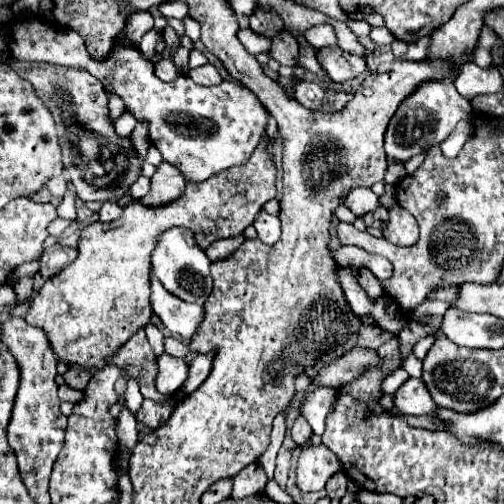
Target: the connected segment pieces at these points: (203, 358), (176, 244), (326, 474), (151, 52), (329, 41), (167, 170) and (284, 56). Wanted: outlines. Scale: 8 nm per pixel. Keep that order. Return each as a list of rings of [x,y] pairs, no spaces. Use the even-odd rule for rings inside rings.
[[[198,354],[192,362],[190,362],[190,370],[188,370],[188,378],[182,386],[182,392],[184,394],[192,394],[210,374],[210,368],[212,368],[212,356],[210,354]]]
[[[170,228],[158,236],[156,248],[152,252],[152,272],[164,284],[164,288],[178,296],[180,300],[204,304],[208,294],[212,292],[212,276],[210,276],[210,260],[202,248],[194,242],[194,236],[186,228]]]
[[[310,446],[298,458],[298,488],[302,492],[324,490],[328,478],[336,472],[344,472],[338,456],[328,446]]]
[[[150,30],[144,38],[142,38],[142,42],[140,42],[140,52],[148,58],[148,60],[152,60],[154,56],[156,56],[156,50],[154,50],[154,46],[156,46],[156,42],[160,40],[160,36],[162,36],[162,30]]]
[[[318,24],[314,28],[310,28],[304,38],[318,50],[318,48],[324,48],[324,46],[336,46],[338,38],[336,38],[336,30],[334,26],[330,24]]]
[[[164,162],[158,166],[156,174],[152,176],[150,194],[146,194],[140,202],[144,206],[164,206],[180,198],[184,190],[186,190],[186,180],[182,178],[182,174],[174,166]]]
[[[280,32],[272,38],[270,56],[278,60],[282,66],[296,66],[298,64],[298,42],[288,32]]]

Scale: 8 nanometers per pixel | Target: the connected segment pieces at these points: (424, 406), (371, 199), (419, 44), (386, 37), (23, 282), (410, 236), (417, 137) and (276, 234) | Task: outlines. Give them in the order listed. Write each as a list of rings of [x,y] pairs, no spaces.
[[[408,378],[396,392],[394,392],[394,406],[402,414],[434,414],[434,400],[430,398],[430,392],[426,390],[424,382],[418,378]]]
[[[354,188],[354,190],[350,190],[350,194],[346,196],[344,206],[348,206],[356,216],[364,216],[366,212],[376,210],[376,208],[380,206],[380,202],[378,202],[378,196],[376,196],[370,188],[366,188],[366,190]]]
[[[424,36],[424,38],[421,38],[414,43],[410,43],[408,45],[405,59],[411,61],[420,61],[425,59],[428,44],[430,44],[430,36]]]
[[[382,26],[382,28],[372,28],[370,37],[373,42],[380,46],[386,46],[386,44],[390,44],[390,42],[394,40],[394,36],[392,36],[384,26]]]
[[[24,276],[24,278],[20,278],[20,280],[16,282],[14,290],[16,290],[16,294],[18,294],[18,300],[26,300],[26,298],[32,296],[32,290],[34,290],[32,284],[34,284],[34,278],[32,278],[32,276]]]
[[[396,204],[390,210],[390,224],[384,230],[384,238],[396,246],[410,246],[418,240],[418,222]]]
[[[426,80],[406,98],[396,114],[390,120],[390,126],[386,130],[386,140],[384,140],[384,150],[388,158],[398,158],[398,160],[408,160],[424,150],[428,150],[434,144],[444,142],[450,132],[456,128],[456,124],[472,114],[472,104],[468,98],[462,98],[458,94],[456,86],[450,80]]]
[[[266,210],[258,212],[258,218],[254,220],[254,228],[258,230],[258,238],[266,244],[274,244],[280,238],[280,220],[278,216],[268,214]]]

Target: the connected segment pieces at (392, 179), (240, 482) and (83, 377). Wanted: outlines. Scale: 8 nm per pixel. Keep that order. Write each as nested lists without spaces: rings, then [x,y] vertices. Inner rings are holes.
[[[388,160],[388,170],[386,170],[386,176],[384,176],[384,182],[386,184],[398,184],[404,176],[406,176],[404,164],[398,162],[398,160]]]
[[[254,462],[254,464],[246,466],[232,480],[234,480],[232,498],[248,498],[248,496],[254,496],[254,494],[262,492],[266,488],[266,482],[268,482],[268,478],[266,478],[260,462]]]
[[[70,368],[70,370],[64,374],[64,382],[66,382],[70,388],[74,388],[74,390],[84,390],[90,378],[92,378],[92,372],[80,370],[80,368]]]

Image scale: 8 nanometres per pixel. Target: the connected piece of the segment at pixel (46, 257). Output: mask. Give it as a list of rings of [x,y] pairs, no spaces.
[[[56,244],[48,250],[44,250],[44,254],[40,258],[40,272],[44,278],[50,278],[50,276],[58,274],[60,270],[64,270],[74,258],[76,258],[76,248]]]

